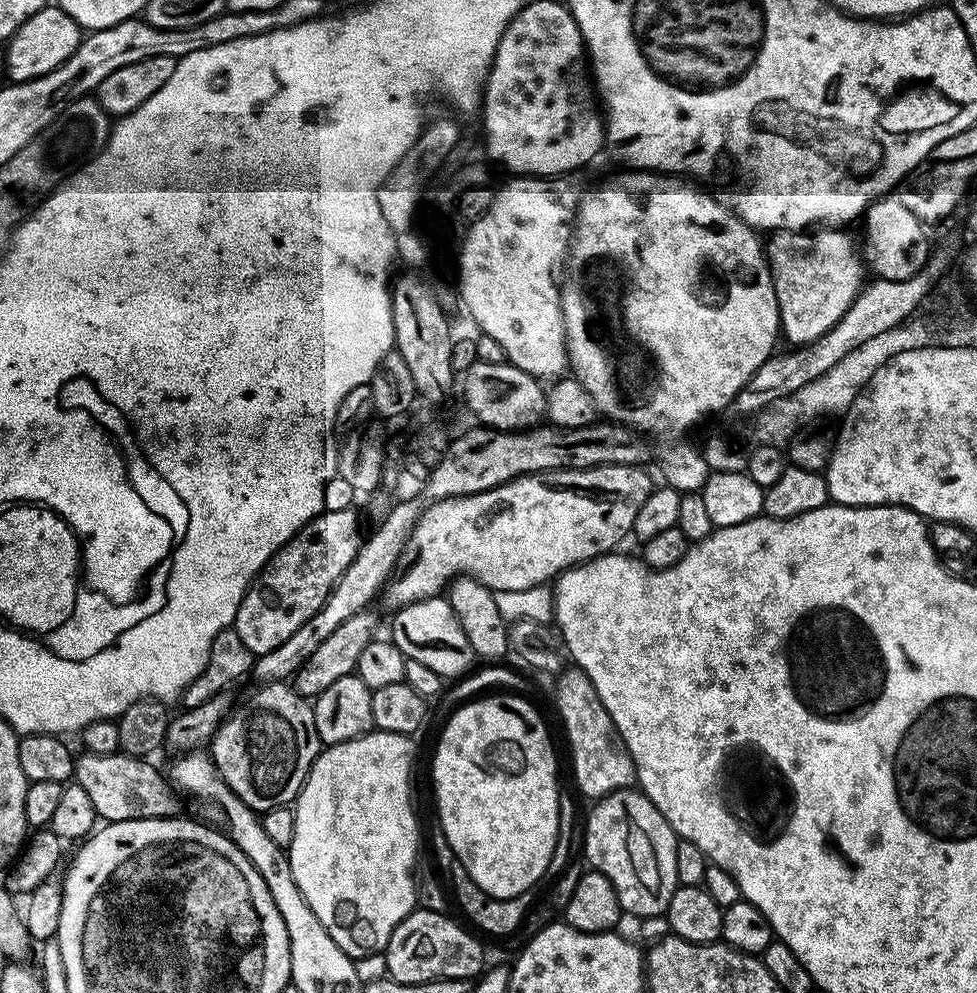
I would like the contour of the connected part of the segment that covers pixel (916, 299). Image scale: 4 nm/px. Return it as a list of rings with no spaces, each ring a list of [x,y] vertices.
[[[923,270],[908,279],[878,278],[872,281],[872,284],[867,283],[856,296],[854,303],[848,307],[846,314],[814,343],[801,345],[790,354],[780,355],[776,352],[769,356],[733,400],[733,410],[746,414],[745,416],[753,415],[772,404],[778,397],[788,396],[808,382],[828,373],[844,356],[848,356],[853,349],[867,340],[882,338],[886,333],[895,331],[927,301],[926,296],[931,295],[934,280],[932,282],[927,274],[928,272]]]

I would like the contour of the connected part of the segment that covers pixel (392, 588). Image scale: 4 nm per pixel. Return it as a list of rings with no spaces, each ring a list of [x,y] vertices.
[[[604,464],[600,468],[565,468],[554,472],[542,472],[531,476],[520,476],[516,480],[510,481],[497,488],[491,488],[485,492],[479,492],[473,496],[447,496],[444,500],[437,500],[429,503],[421,511],[418,522],[412,528],[410,538],[400,555],[399,565],[388,582],[382,589],[382,601],[391,610],[405,608],[408,604],[413,604],[419,600],[429,600],[432,596],[440,596],[457,579],[457,577],[472,577],[479,584],[485,584],[493,592],[502,590],[530,590],[539,584],[548,584],[555,581],[560,573],[575,568],[577,564],[587,564],[589,560],[594,560],[613,551],[612,548],[625,535],[632,531],[632,523],[636,517],[636,511],[641,508],[642,502],[652,493],[654,481],[644,473],[645,469],[631,464]]]

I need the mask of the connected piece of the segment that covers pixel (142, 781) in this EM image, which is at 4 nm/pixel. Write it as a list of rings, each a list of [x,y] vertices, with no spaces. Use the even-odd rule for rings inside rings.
[[[80,754],[74,760],[74,783],[86,790],[86,795],[90,797],[90,802],[94,802],[94,810],[101,821],[126,822],[175,817],[180,808],[176,801],[177,793],[169,777],[165,773],[164,777],[154,765],[148,763],[152,762],[139,756]]]

